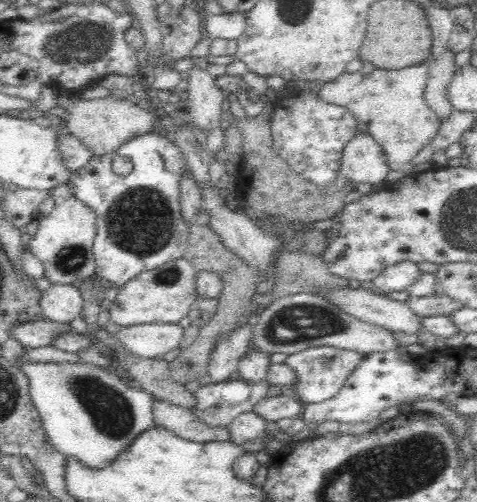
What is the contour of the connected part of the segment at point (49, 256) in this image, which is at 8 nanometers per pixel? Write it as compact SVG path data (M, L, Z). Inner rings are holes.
M64 186L56 188L49 195L54 199L54 207L43 220L39 220L36 235L30 240L30 250L36 257L36 261L38 260L44 265L44 275L48 276L53 284L78 284L78 282L95 275L95 255L93 249L98 233L96 209L83 200L78 200Z

